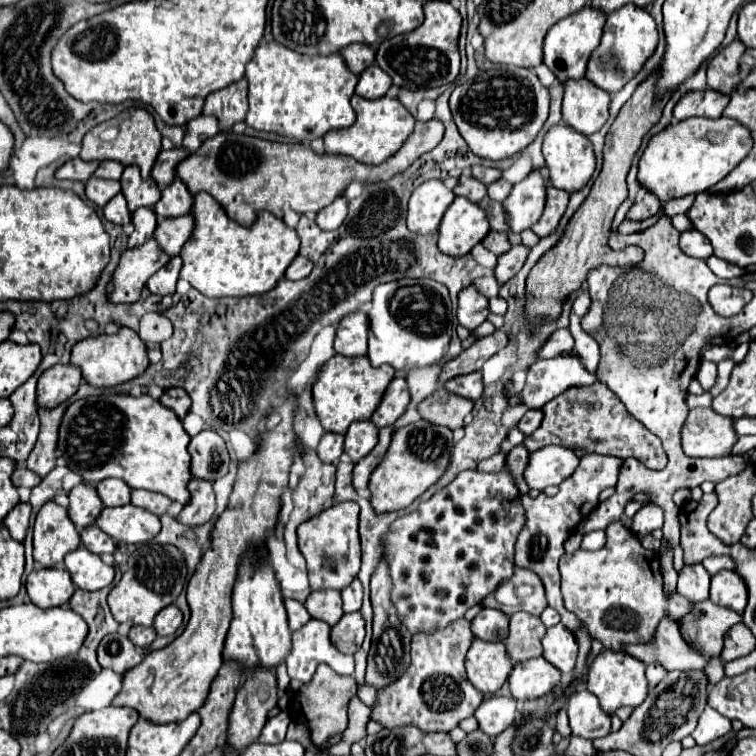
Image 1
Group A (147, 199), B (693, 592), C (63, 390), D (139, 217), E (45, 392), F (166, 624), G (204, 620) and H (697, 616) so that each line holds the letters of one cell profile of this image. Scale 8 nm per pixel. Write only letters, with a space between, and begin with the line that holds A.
A
B
C E
D
F
G
H

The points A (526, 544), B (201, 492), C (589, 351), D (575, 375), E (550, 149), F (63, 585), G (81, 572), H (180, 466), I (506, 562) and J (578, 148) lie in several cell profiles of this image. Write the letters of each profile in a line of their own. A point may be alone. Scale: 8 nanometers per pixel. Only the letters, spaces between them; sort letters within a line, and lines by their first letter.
A
B
C
D
E J
F
G
H
I

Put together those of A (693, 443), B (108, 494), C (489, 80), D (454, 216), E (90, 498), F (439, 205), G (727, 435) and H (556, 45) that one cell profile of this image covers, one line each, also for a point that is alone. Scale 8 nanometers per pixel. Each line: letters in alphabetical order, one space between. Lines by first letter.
A G
B
C
D
E
F
H

